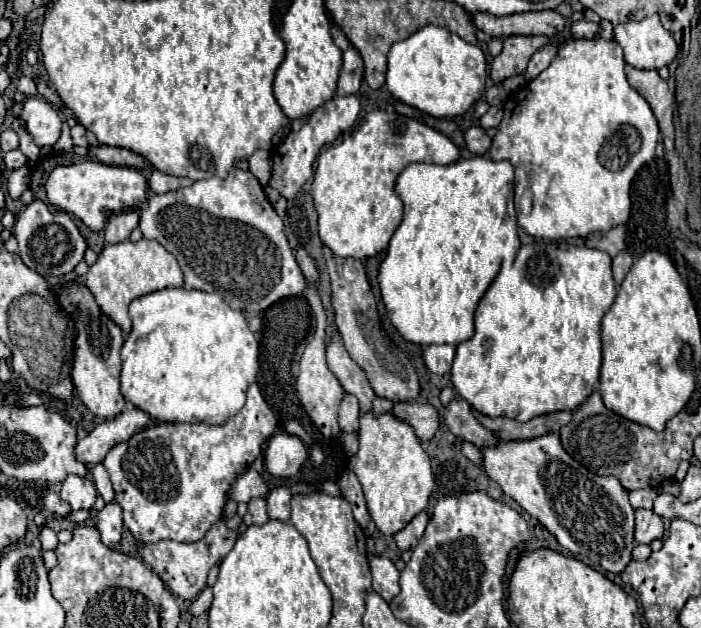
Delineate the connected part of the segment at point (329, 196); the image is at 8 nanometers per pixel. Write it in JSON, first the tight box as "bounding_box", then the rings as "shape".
{"bounding_box":[311,111,459,259],"shape":[[[371,111],[365,115],[361,125],[353,129],[339,145],[331,145],[321,149],[317,157],[315,179],[311,185],[311,197],[319,215],[319,239],[327,245],[337,257],[353,257],[353,259],[367,259],[387,249],[393,233],[401,225],[403,219],[403,201],[395,191],[397,177],[405,171],[411,163],[435,163],[435,165],[451,165],[459,159],[459,149],[455,143],[445,137],[443,133],[409,119],[399,113],[387,111]]]}

